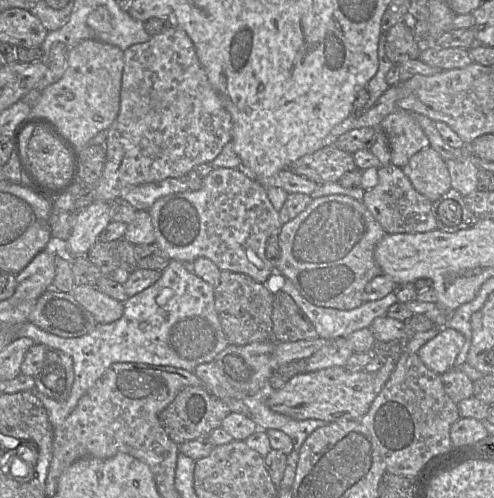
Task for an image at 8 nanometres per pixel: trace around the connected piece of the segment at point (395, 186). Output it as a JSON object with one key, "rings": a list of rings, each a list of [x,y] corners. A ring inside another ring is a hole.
{"rings":[[[388,164],[377,171],[378,183],[365,191],[362,202],[387,234],[420,233],[437,229],[432,202],[420,194],[400,167]]]}

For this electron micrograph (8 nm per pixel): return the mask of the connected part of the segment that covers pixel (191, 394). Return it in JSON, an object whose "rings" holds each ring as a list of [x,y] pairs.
{"rings":[[[204,386],[183,388],[175,399],[159,414],[159,422],[168,437],[180,445],[209,434],[221,427],[222,421],[231,413],[228,406],[211,395]]]}

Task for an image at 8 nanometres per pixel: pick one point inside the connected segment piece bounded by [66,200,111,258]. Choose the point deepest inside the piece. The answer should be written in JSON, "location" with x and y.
{"location":[90,222]}

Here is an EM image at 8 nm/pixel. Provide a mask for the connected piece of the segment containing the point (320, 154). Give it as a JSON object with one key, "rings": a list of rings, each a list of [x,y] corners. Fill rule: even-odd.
{"rings":[[[331,145],[299,158],[288,169],[296,175],[323,185],[339,182],[345,173],[355,170],[356,165],[352,154]]]}

